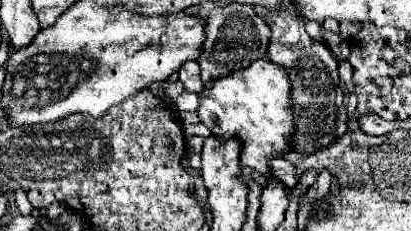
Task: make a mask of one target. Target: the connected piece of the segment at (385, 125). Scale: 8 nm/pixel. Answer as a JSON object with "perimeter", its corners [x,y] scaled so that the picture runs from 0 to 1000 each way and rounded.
{"perimeter":[[[893,489],[873,524],[873,558],[898,584],[937,584],[951,558],[961,558],[961,541],[956,541],[956,524],[937,524],[932,506],[917,506],[912,489]]]}

